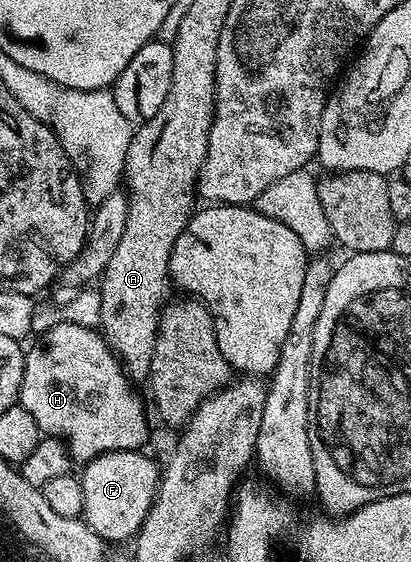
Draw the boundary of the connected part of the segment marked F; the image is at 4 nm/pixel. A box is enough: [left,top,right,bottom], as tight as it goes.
[81,449,160,544]

